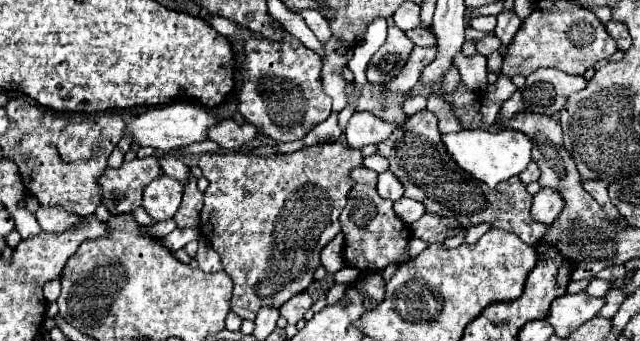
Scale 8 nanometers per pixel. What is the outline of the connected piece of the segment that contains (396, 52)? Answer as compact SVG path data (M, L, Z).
M390 26L386 42L378 48L378 52L372 56L368 64L366 78L372 82L394 80L398 72L404 68L404 64L408 62L412 48L414 44L406 38L406 34L400 28Z

